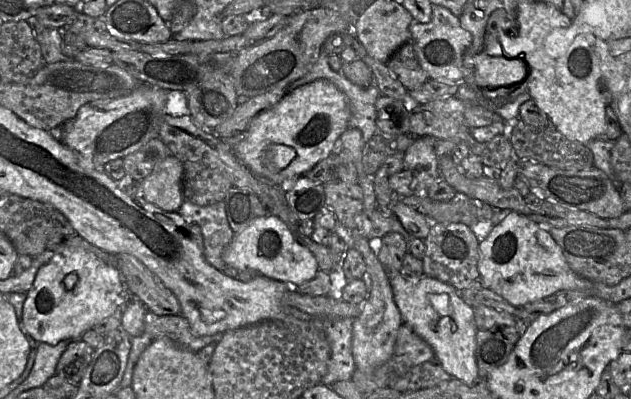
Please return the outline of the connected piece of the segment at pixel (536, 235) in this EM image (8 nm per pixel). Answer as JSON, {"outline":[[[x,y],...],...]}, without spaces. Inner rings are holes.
{"outline":[[[509,211],[479,243],[478,271],[482,285],[516,308],[561,290],[589,291],[594,283],[571,270],[552,236],[523,214]]]}

